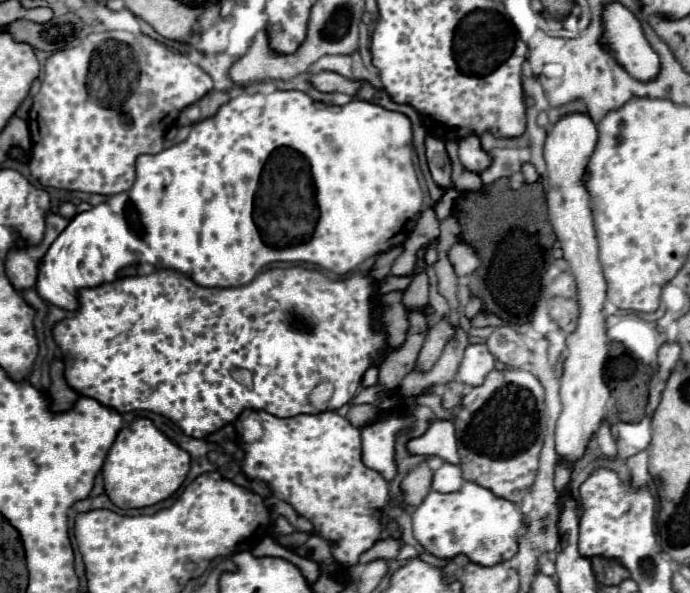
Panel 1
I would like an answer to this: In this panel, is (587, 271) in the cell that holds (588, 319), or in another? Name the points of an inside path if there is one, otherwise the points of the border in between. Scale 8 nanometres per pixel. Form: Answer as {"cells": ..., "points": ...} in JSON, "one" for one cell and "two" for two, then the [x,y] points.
{"cells":"one","points":[[591,295]]}

